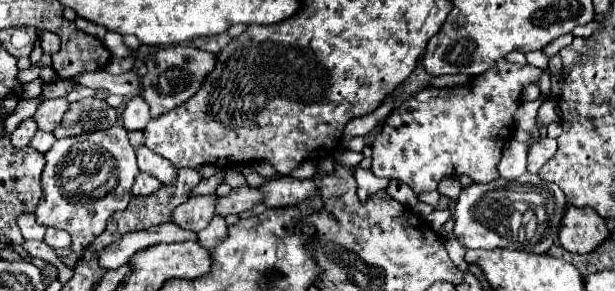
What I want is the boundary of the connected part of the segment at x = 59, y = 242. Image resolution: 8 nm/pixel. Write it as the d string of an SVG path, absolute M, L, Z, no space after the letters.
M46 228L46 236L44 236L44 242L50 246L50 248L68 248L70 246L70 236L68 232L62 232L62 230L56 230L56 228Z

